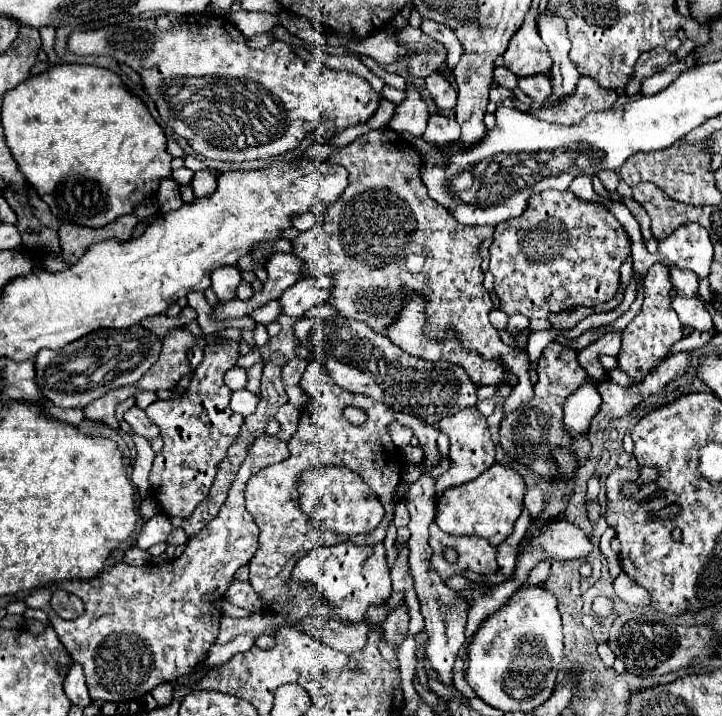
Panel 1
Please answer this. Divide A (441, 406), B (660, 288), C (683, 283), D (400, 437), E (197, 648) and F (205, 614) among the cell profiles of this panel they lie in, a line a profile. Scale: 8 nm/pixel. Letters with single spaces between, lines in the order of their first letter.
A
B
C
D
E F

